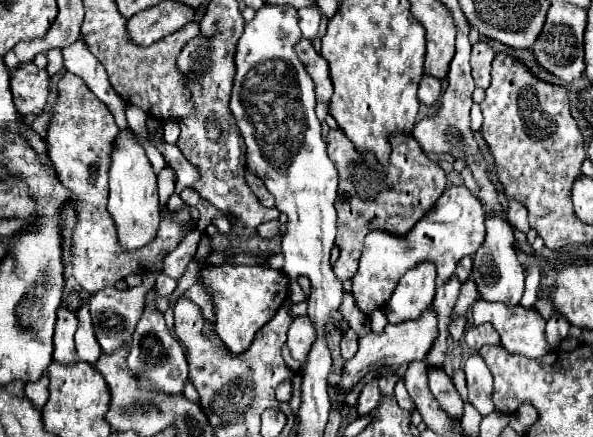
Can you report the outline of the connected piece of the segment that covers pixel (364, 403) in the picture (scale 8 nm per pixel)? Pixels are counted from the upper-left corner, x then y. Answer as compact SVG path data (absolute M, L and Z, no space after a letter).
M377 378L369 380L359 396L359 404L357 404L357 416L367 416L379 402L379 384L377 384Z

